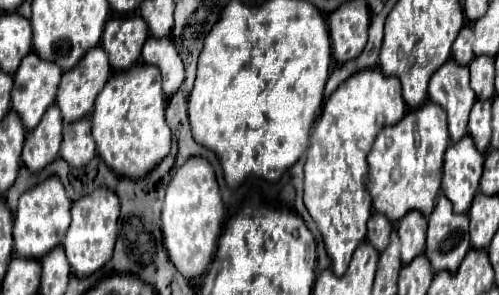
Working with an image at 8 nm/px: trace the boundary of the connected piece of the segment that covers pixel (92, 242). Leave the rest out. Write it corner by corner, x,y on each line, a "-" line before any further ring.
98,187
96,191
80,197
72,205
72,223
64,239
64,253
76,277
80,279
88,277
112,259
114,243
118,237
118,213
120,213
120,201
106,187

